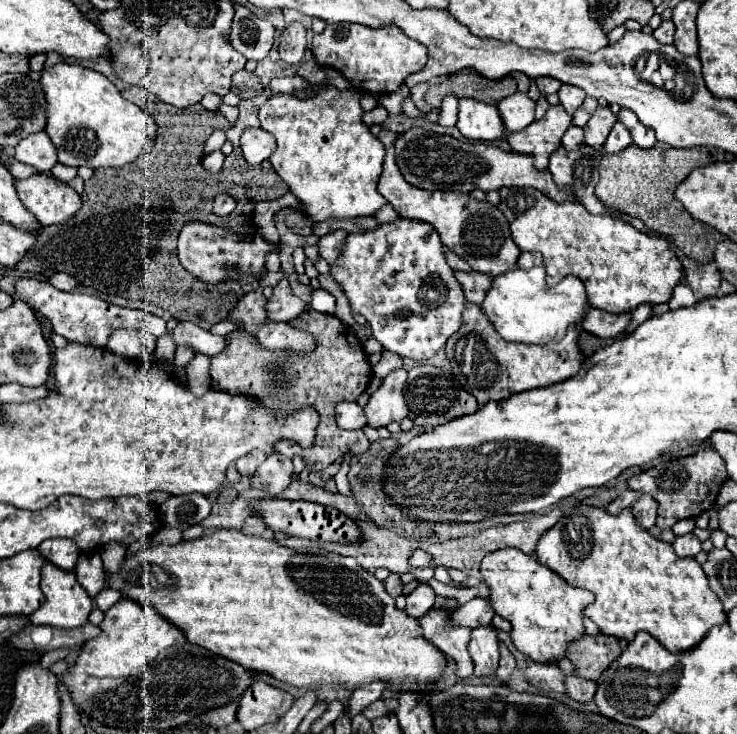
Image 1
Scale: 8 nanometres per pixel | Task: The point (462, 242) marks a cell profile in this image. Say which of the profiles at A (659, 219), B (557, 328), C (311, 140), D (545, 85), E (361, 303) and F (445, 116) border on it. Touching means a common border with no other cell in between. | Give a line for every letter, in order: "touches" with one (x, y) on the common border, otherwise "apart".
A: apart
B: touches (504, 271)
C: touches (382, 169)
D: apart
E: touches (426, 224)
F: apart

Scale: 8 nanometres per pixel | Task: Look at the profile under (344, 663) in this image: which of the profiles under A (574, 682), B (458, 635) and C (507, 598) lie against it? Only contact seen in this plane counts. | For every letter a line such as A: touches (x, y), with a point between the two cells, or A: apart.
A: apart
B: touches (430, 641)
C: apart

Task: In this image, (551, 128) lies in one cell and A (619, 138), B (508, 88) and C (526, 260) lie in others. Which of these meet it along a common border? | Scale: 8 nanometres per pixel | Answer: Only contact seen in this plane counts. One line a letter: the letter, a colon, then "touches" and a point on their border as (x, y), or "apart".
A: apart
B: apart
C: apart

